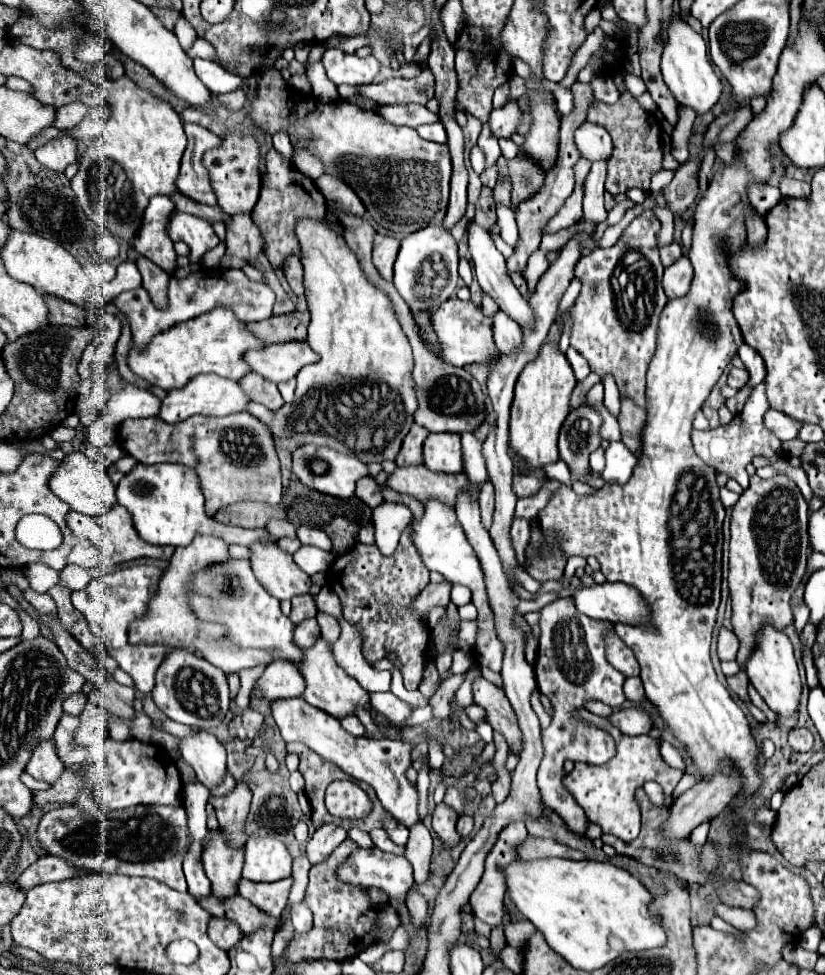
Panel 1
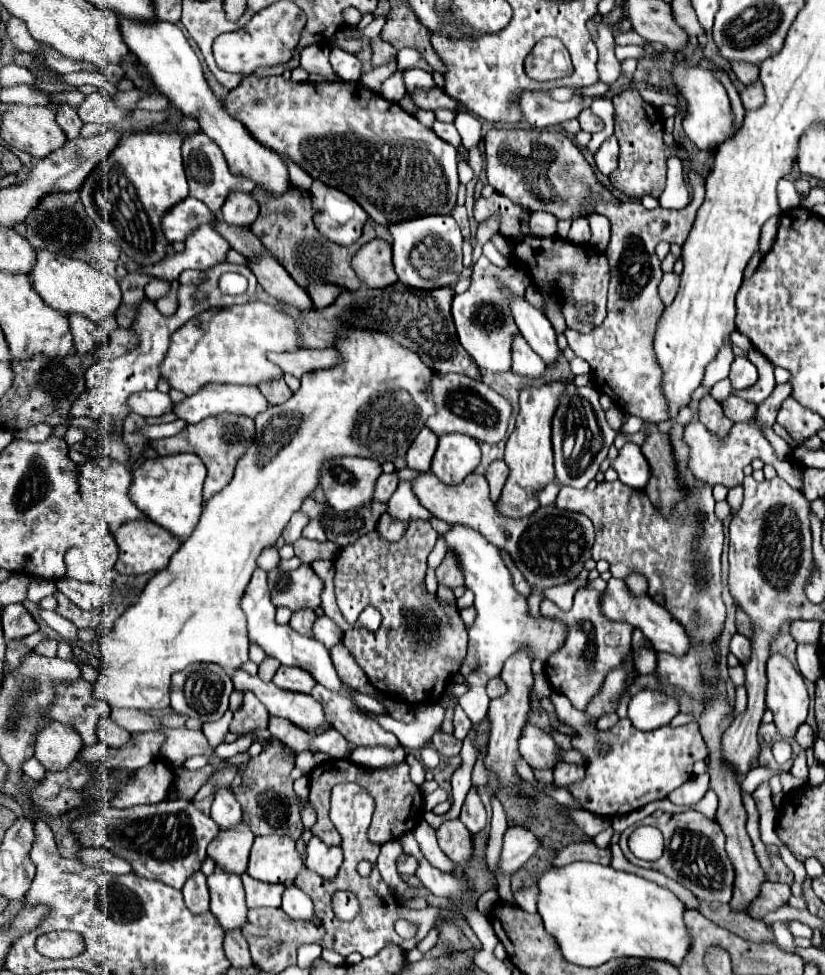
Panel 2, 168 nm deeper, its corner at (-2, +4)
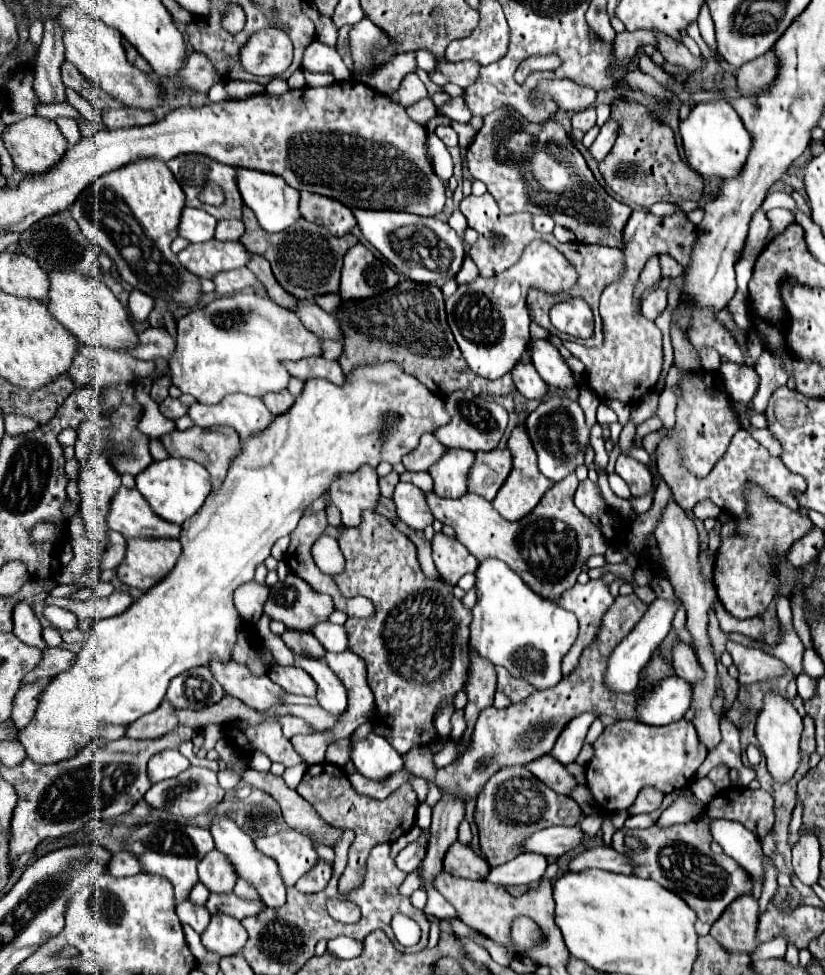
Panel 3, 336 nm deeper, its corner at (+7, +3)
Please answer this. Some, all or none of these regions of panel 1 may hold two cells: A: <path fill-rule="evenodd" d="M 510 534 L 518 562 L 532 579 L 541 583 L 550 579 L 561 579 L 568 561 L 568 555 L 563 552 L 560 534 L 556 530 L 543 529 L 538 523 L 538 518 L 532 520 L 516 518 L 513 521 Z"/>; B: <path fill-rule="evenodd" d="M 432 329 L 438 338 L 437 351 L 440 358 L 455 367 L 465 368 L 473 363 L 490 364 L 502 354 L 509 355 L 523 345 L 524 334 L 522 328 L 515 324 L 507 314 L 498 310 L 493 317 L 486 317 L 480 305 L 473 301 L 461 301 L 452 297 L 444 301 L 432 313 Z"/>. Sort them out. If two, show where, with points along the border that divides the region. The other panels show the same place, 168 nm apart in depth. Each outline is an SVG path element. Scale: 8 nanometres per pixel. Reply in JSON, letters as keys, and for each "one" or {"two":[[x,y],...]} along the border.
{"A":{"two":[[530,520],[529,538],[523,551],[523,561],[521,564]]},"B":{"two":[[493,317],[492,337],[501,354]]}}

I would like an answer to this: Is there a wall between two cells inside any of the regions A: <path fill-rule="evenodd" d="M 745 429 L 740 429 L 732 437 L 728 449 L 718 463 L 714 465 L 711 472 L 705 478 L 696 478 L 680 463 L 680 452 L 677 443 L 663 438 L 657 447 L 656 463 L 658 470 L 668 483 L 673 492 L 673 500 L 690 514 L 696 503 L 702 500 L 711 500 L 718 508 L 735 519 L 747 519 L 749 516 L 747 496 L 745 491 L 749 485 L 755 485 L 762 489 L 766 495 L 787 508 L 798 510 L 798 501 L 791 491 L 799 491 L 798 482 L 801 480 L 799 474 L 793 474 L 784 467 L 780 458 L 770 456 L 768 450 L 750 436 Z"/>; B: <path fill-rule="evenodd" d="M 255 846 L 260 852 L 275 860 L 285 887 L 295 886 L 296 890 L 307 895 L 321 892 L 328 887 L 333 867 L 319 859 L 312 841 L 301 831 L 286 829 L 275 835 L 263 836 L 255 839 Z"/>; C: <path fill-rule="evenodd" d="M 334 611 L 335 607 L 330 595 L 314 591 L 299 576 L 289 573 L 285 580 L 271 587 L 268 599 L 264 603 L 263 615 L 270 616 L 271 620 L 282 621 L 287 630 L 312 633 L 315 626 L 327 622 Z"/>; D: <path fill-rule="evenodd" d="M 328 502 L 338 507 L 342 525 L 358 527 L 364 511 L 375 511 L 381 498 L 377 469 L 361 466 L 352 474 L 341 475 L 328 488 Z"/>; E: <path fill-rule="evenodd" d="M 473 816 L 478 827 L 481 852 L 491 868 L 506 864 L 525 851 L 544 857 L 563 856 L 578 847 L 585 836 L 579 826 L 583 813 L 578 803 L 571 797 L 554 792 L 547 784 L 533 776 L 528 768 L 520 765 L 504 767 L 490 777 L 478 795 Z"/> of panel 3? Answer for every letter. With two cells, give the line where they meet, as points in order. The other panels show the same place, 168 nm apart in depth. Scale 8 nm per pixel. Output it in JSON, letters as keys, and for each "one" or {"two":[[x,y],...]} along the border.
{"A":"one","B":{"two":[[319,859],[307,872],[295,885]]},"C":"one","D":"one","E":{"two":[[578,825],[554,825],[537,829],[524,841],[523,846],[525,850]]}}

